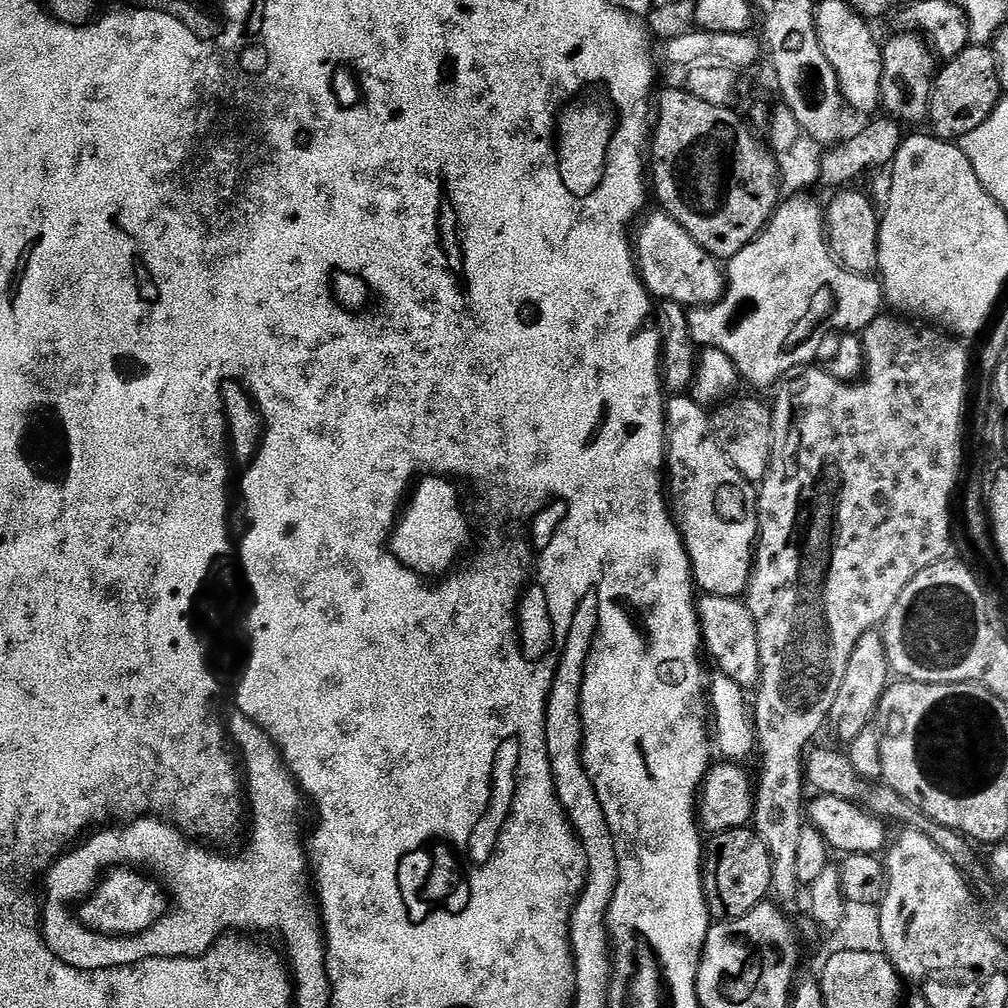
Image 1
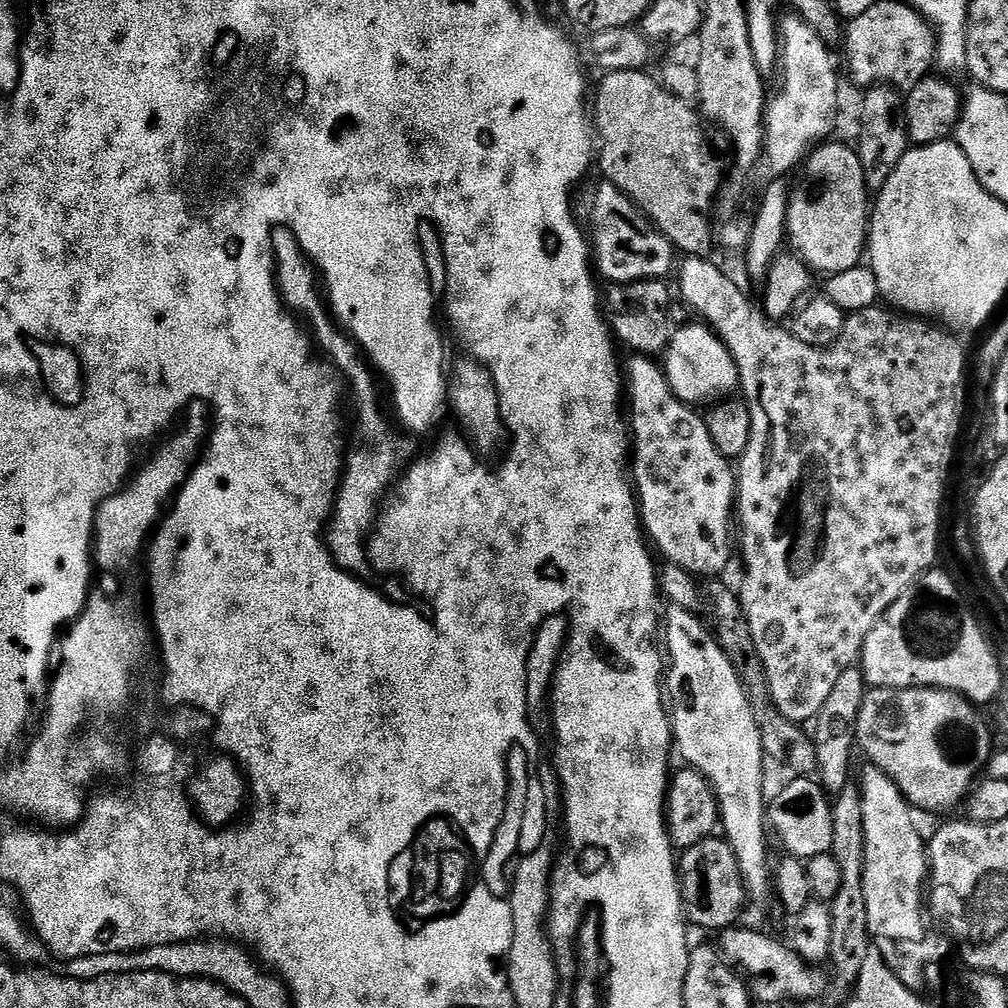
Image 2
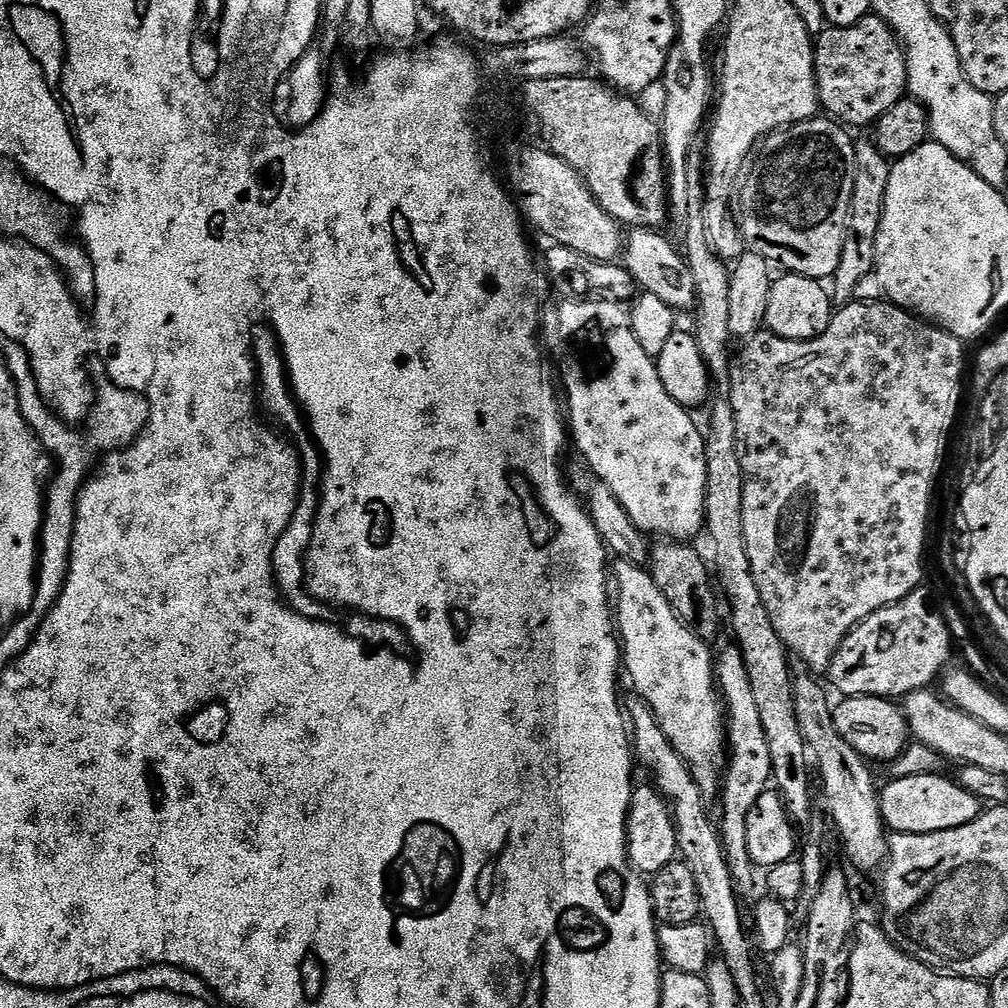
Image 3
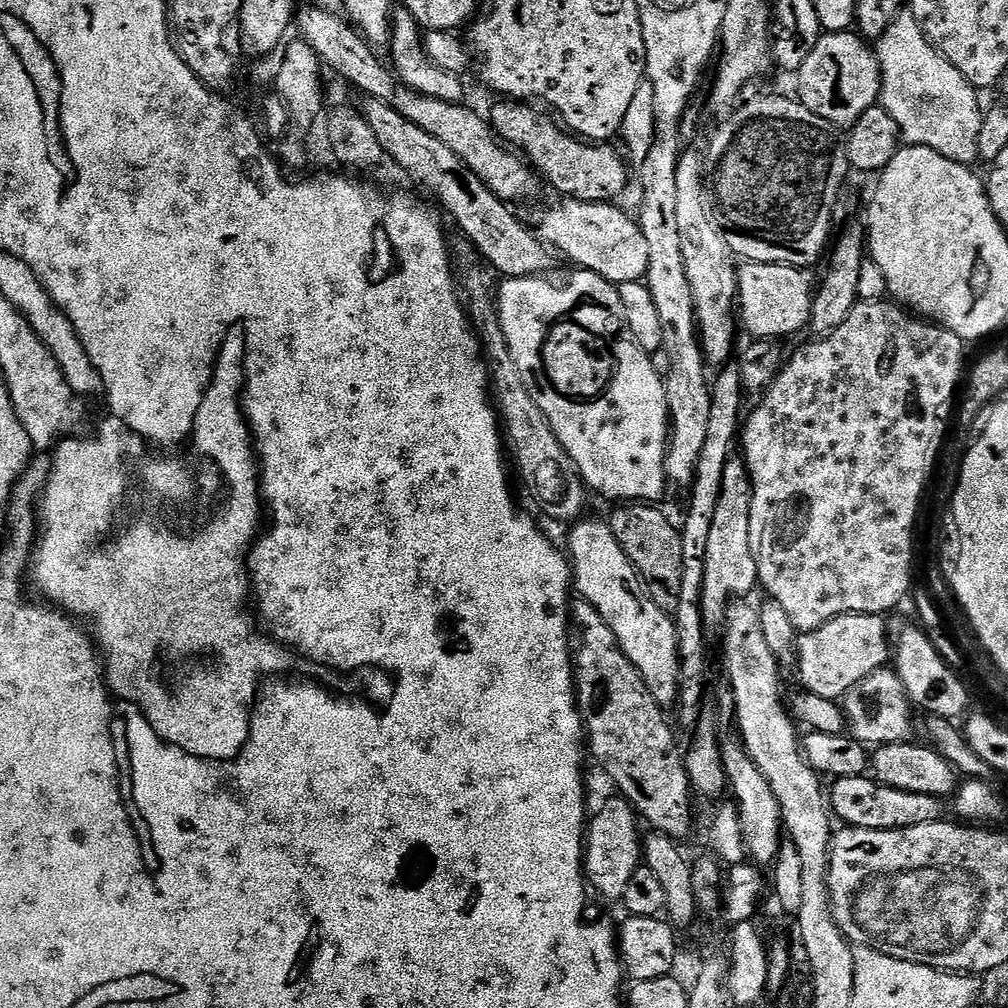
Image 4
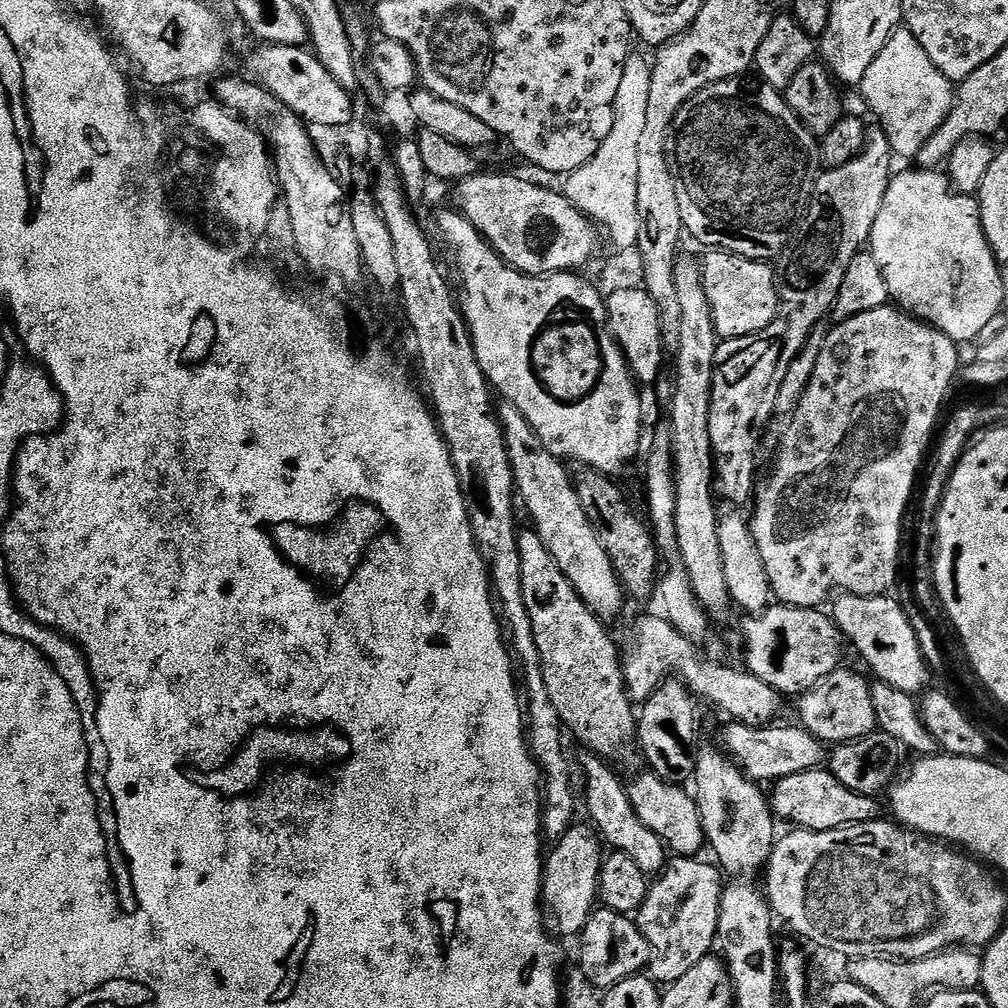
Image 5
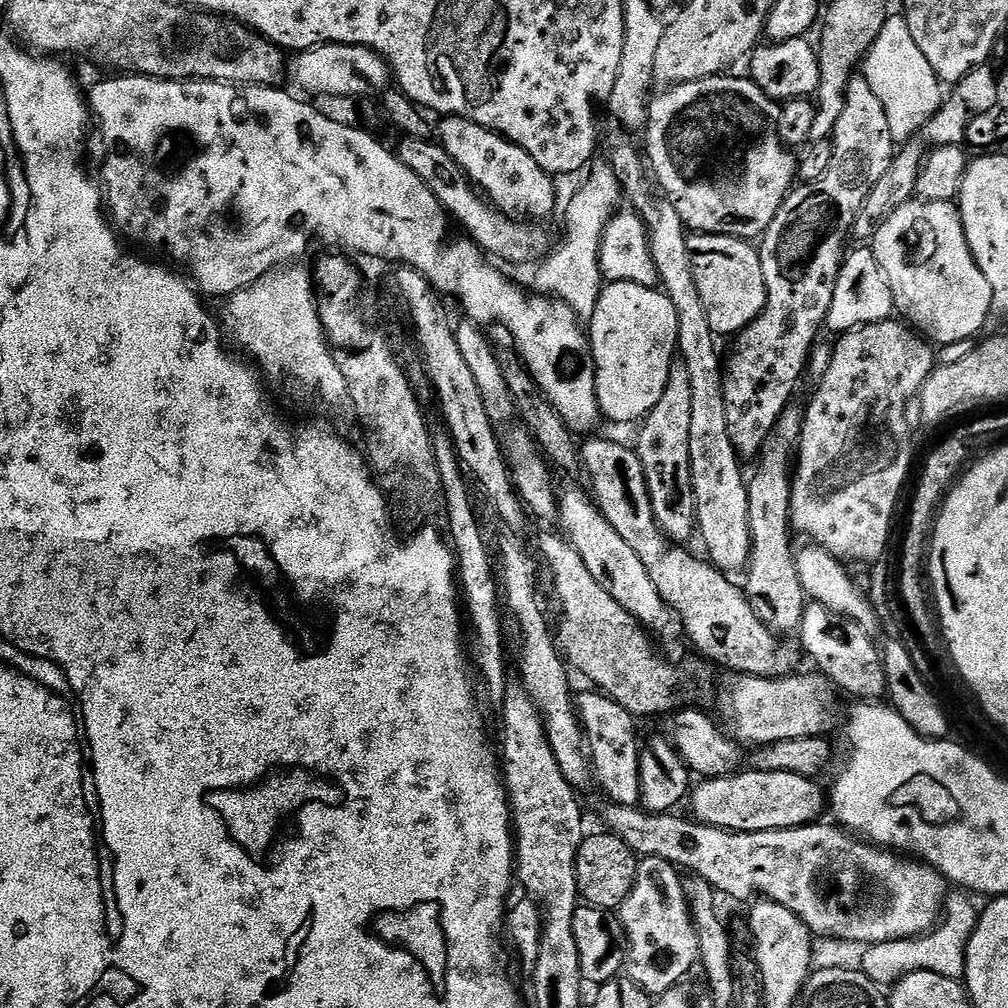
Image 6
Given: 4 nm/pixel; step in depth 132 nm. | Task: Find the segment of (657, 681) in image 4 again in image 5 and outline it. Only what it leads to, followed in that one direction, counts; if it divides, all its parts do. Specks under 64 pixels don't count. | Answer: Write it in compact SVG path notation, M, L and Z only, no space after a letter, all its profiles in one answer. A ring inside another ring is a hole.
M507 402L501 405L498 415L500 425L504 428L504 441L510 454L512 473L516 478L516 491L523 507L525 504L529 514L536 519L534 531L542 538L546 550L554 554L558 566L562 566L562 574L570 578L574 590L578 590L588 609L604 618L618 615L624 608L626 589L614 567L612 555L600 541L592 519L578 500L573 477L563 468L565 465L561 457L555 456L540 441L522 410Z

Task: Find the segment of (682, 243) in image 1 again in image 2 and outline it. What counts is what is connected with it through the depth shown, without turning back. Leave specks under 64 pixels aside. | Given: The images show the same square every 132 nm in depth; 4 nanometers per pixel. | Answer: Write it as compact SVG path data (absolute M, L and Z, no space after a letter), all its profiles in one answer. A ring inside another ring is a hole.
M599 183L578 196L578 216L586 222L595 271L601 277L604 275L609 285L664 280L671 272L673 275L678 253L672 243L652 225L648 215L629 196L623 196L613 184Z

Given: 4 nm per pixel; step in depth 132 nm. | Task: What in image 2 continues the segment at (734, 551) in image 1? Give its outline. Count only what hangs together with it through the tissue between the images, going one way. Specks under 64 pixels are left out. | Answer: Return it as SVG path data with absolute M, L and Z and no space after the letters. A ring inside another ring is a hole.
M639 354L631 357L633 360L626 364L626 408L630 413L630 479L636 490L636 499L640 505L640 522L647 539L654 545L655 551L664 555L663 559L669 564L677 564L685 568L697 578L716 578L720 571L732 560L732 528L734 532L734 505L738 500L738 476L727 456L721 454L718 446L710 438L710 430L706 430L704 417L695 407L689 407L680 401L672 392L665 376L665 369L655 359Z

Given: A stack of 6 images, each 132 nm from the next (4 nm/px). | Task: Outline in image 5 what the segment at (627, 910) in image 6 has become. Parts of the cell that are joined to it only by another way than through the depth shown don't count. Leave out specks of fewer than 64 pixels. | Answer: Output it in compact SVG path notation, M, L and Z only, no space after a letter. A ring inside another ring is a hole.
M677 855L669 859L663 872L651 881L646 898L642 902L638 913L638 923L648 944L654 953L650 968L658 977L661 985L673 984L686 970L698 966L702 958L706 958L713 951L720 931L720 903L724 898L726 876L715 863L703 864L700 858L689 858Z

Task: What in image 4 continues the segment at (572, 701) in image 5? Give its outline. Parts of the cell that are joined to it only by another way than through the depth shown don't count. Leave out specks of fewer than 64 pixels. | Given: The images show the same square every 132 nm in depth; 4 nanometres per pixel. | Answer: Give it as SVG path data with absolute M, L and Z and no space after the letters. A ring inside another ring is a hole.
M580 598L571 605L570 620L573 625L580 627L580 640L578 636L578 647L574 652L574 671L576 674L576 694L580 705L580 714L584 721L584 731L586 733L587 743L590 745L590 756L597 760L602 767L608 771L608 776L617 784L619 795L623 796L641 817L644 816L653 825L655 831L664 833L665 836L672 837L673 840L683 841L683 836L688 836L692 832L692 796L694 797L694 789L692 783L688 781L688 771L684 765L684 756L682 752L676 749L676 736L672 733L672 728L668 725L665 709L660 707L658 702L654 702L654 698L650 694L650 690L646 690L646 682L642 682L642 674L638 674L638 670L634 666L634 662L630 662L630 658L626 658L626 654L622 650L622 646L616 642L614 630L610 630L610 626L602 618L602 614L598 610L594 610L594 606L590 606L590 602Z

